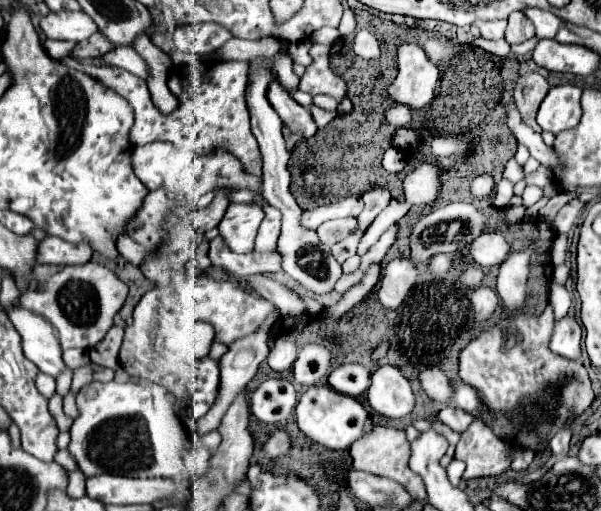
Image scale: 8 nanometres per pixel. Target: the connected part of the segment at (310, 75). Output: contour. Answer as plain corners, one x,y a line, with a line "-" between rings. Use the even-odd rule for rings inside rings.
328,62
328,68
324,66
324,70
306,70
304,76
300,78
299,90
308,92
308,94
330,94
336,100
342,100
342,96
346,96
346,82
342,76
334,74

